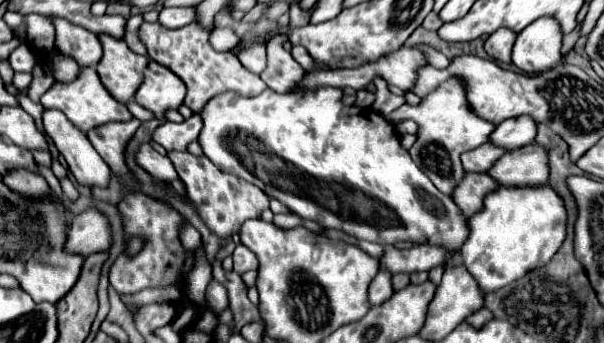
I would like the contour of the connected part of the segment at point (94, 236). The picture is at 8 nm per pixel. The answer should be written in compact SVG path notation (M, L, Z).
M88 209L70 221L64 251L88 257L110 247L110 227L104 215Z

